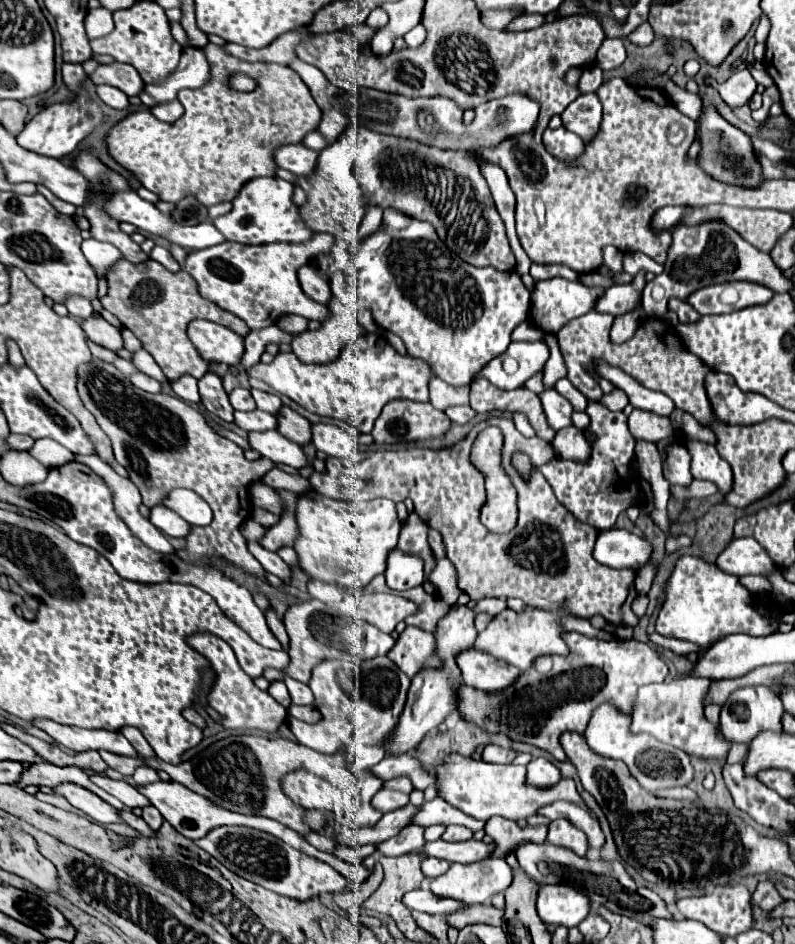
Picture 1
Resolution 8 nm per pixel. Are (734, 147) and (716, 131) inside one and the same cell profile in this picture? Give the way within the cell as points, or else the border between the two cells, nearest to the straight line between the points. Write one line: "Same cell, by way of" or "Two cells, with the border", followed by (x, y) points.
Same cell, by way of (718, 147)

